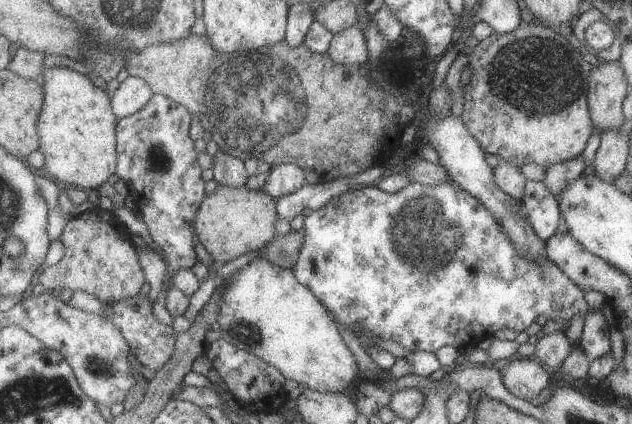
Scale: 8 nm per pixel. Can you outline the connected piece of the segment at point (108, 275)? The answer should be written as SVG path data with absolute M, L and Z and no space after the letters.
M96 207L70 218L60 238L65 242L66 256L58 264L41 270L37 281L44 288L83 290L110 304L142 294L147 278L133 235L111 210Z

